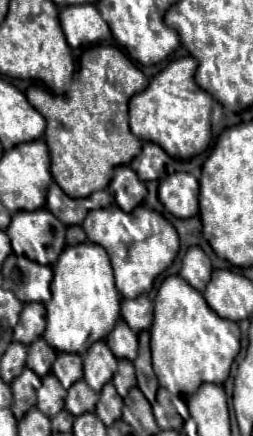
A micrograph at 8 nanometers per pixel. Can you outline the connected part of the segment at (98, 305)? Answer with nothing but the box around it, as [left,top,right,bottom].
[42,242,122,354]

